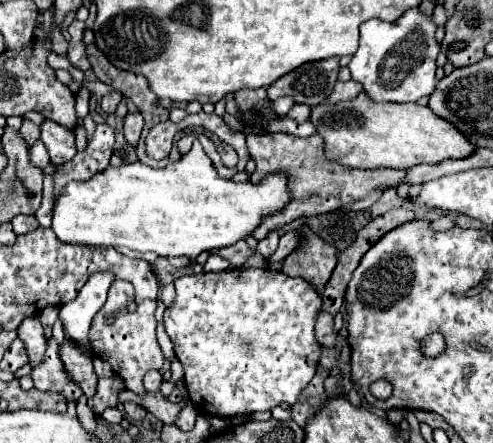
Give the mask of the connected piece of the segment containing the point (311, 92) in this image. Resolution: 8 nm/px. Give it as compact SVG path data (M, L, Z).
M330 57L324 61L314 61L314 63L304 63L292 73L282 75L278 81L274 81L266 91L268 99L278 99L278 97L292 97L296 103L304 105L320 105L322 101L328 99L328 95L334 89L334 83L338 81L338 59Z

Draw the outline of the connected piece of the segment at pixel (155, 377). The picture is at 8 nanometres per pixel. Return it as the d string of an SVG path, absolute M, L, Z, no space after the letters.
M148 371L148 373L144 375L144 389L146 389L146 391L158 391L160 385L162 385L162 375L160 375L160 371Z

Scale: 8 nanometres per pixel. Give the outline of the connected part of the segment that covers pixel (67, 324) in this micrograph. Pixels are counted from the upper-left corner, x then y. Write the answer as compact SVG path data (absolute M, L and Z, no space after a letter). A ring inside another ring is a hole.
M96 271L88 279L88 283L80 289L78 297L72 303L66 303L60 307L60 321L64 325L66 335L80 343L88 353L90 353L90 343L88 343L88 329L92 323L92 317L96 311L104 305L106 293L110 285L114 283L114 275L108 271Z

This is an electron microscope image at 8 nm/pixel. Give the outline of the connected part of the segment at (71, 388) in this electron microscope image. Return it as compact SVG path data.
M54 337L48 339L46 345L46 355L40 363L40 367L32 369L32 379L34 379L34 387L40 391L54 391L60 393L66 401L78 401L82 397L80 387L66 375L62 361L58 357L58 343Z

